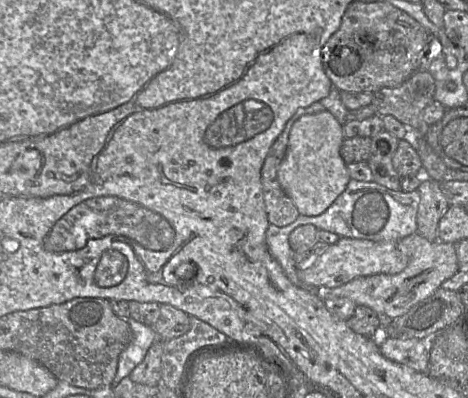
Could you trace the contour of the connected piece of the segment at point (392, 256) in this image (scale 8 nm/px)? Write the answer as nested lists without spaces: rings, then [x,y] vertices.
[[[340,237],[336,243],[329,245],[311,267],[298,270],[298,278],[313,287],[334,288],[358,277],[376,274],[395,275],[402,272],[407,264],[408,257],[399,251],[396,242]]]

